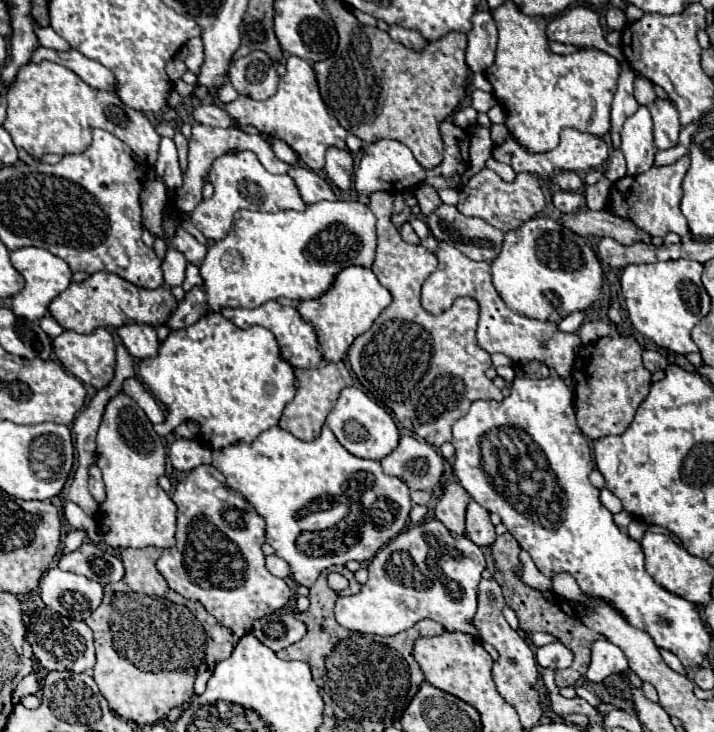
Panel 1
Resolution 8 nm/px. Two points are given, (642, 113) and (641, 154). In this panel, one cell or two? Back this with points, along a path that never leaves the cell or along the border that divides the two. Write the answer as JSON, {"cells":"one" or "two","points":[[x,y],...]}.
{"cells":"one","points":[[642,134]]}

